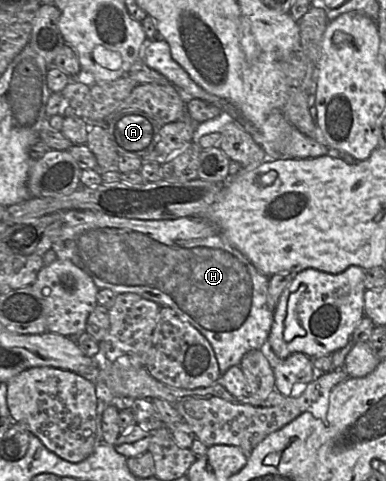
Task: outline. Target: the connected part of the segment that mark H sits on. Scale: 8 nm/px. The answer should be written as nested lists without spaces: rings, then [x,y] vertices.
[[[68,210],[51,249],[57,259],[69,260],[88,274],[98,289],[110,289],[116,295],[134,293],[171,308],[210,342],[221,374],[231,366],[239,366],[246,352],[261,349],[267,342],[276,307],[268,294],[270,276],[259,272],[208,220],[200,217],[139,220],[91,210]]]

